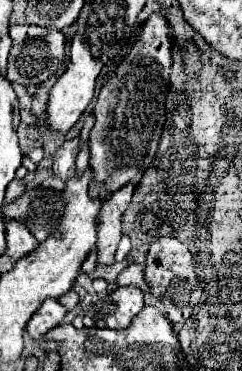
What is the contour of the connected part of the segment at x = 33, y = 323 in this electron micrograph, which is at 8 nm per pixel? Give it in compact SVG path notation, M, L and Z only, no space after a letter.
M46 299L44 303L42 303L42 307L32 315L32 319L30 319L30 323L28 323L28 333L30 333L30 337L42 347L42 349L58 349L58 343L50 343L50 341L44 341L42 339L42 335L48 331L48 329L52 329L52 327L56 327L56 325L60 325L60 321L64 319L64 315L68 313L68 309L64 307L64 305L60 305L56 299Z

